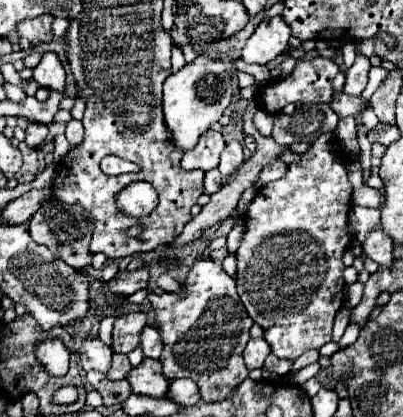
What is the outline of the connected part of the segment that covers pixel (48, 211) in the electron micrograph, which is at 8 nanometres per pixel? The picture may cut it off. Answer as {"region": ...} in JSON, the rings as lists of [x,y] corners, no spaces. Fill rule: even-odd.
{"region":[[[55,197],[45,201],[39,207],[39,211],[31,217],[31,223],[29,223],[29,233],[31,233],[33,241],[45,245],[57,259],[65,261],[75,271],[83,271],[85,267],[89,267],[89,263],[93,259],[93,253],[89,251],[91,231],[93,231],[93,223],[91,223],[89,215],[81,207],[63,205]]]}

